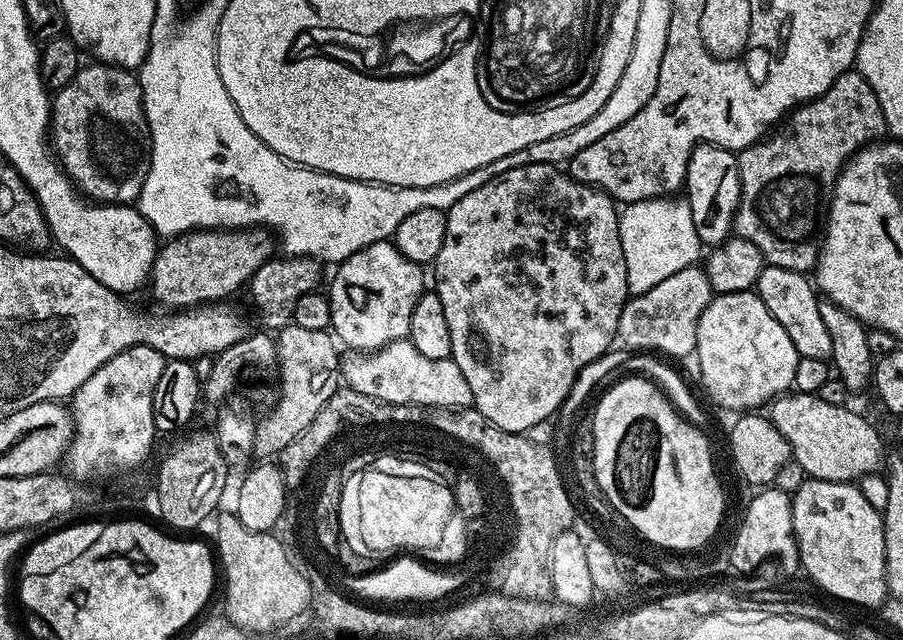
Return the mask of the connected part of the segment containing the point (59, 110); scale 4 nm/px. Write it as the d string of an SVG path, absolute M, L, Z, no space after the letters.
M99 62L89 65L89 68L88 65L81 67L76 77L65 88L59 89L51 101L50 144L69 180L89 201L131 205L139 201L148 166L152 162L152 146L148 120L144 117L144 95L140 81L126 68L113 68Z

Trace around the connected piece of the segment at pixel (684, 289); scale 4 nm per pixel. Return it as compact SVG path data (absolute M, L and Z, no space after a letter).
M703 267L683 268L678 270L678 274L670 274L670 278L658 282L658 286L626 301L618 318L616 335L619 343L632 348L628 350L643 350L653 354L665 352L668 356L691 357L696 351L698 322L713 295Z

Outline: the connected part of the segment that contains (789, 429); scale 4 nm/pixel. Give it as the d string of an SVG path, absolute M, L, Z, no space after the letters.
M796 392L771 401L772 425L784 435L792 448L792 459L804 467L814 480L856 482L880 469L880 438L875 430L848 406L830 406L819 394Z

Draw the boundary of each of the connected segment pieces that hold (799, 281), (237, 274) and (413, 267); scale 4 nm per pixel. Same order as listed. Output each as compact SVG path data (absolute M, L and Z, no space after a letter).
M765 266L756 280L754 291L762 298L766 310L770 310L774 318L778 318L782 330L790 334L790 342L794 342L794 350L800 356L819 360L828 360L831 357L830 334L826 330L826 325L822 323L820 313L821 301L816 300L817 289L805 273Z
M248 226L243 230L193 230L187 234L181 234L175 238L169 239L165 244L168 245L166 245L165 248L163 245L163 247L157 251L156 260L154 263L152 263L150 285L152 284L153 290L156 291L157 298L160 299L162 303L169 304L169 306L172 307L169 309L172 310L179 309L181 306L203 306L209 302L227 301L229 299L228 295L230 295L231 292L238 291L243 284L245 287L245 285L251 281L252 275L255 274L255 272L258 271L258 269L261 268L261 266L263 266L267 260L273 259L275 252L272 251L274 251L275 248L278 248L277 237L264 226Z
M379 240L378 242L374 242L370 246L366 246L362 250L358 250L354 254L350 254L350 258L346 258L345 260L339 261L337 268L340 268L340 269L337 270L336 277L334 277L332 280L332 289L330 289L330 290L327 289L327 292L326 292L328 301L330 302L330 310L332 311L332 322L331 322L330 328L331 328L331 331L334 333L334 336L335 336L334 331L336 331L337 338L340 339L341 342L344 343L346 347L356 348L356 349L352 349L352 350L355 350L357 353L360 353L360 354L363 354L365 352L375 352L376 349L378 349L378 348L385 348L385 346L388 345L390 342L394 342L395 340L405 339L405 337L407 337L408 331L410 330L410 318L414 314L414 306L420 301L421 296L423 296L426 291L426 285L424 285L425 269L423 267L421 267L421 265L415 264L410 258L406 258L405 256L403 256L403 254L401 254L400 251L397 250L395 243L389 242L388 240Z

